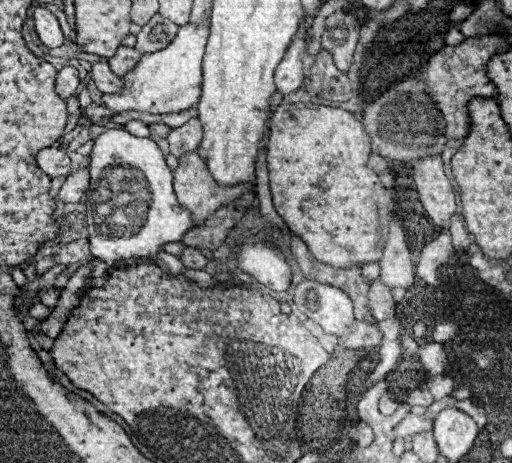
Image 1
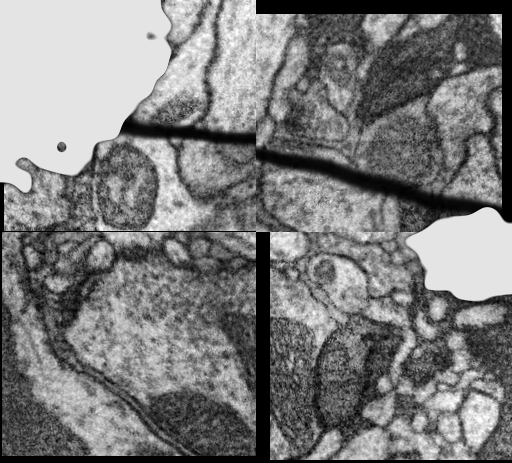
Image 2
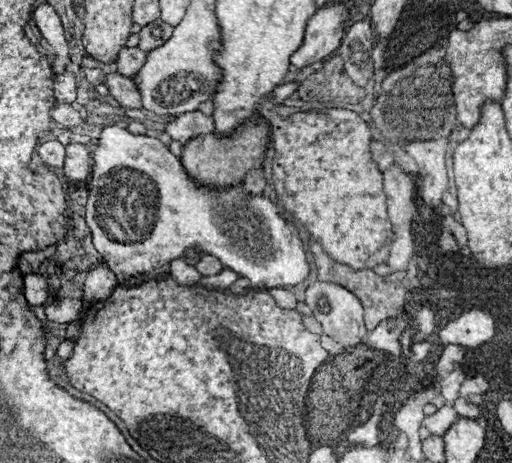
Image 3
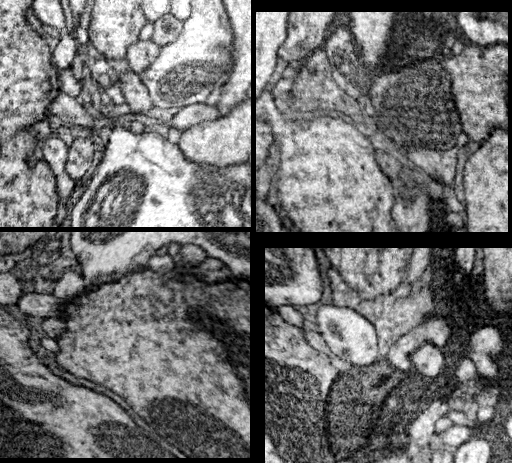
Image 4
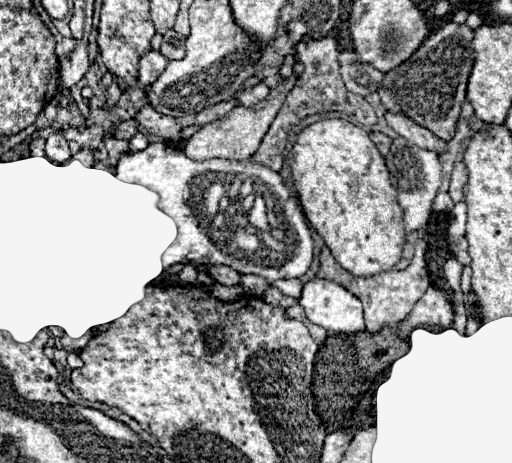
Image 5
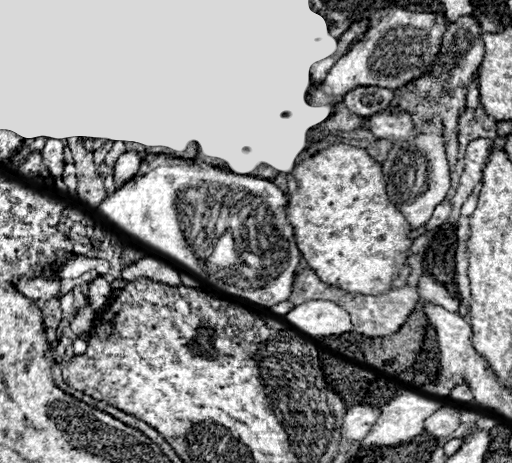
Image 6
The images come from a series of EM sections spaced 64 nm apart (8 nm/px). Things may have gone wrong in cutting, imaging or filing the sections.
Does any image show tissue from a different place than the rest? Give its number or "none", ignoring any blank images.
none

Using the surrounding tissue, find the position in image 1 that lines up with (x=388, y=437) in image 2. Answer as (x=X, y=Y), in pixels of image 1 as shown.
(x=371, y=457)

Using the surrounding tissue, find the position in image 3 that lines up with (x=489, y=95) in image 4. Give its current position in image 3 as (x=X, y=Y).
(x=495, y=71)

